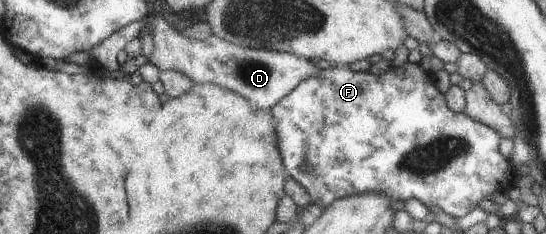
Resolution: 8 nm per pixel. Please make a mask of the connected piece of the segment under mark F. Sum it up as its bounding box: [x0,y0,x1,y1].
[267,61,512,218]

